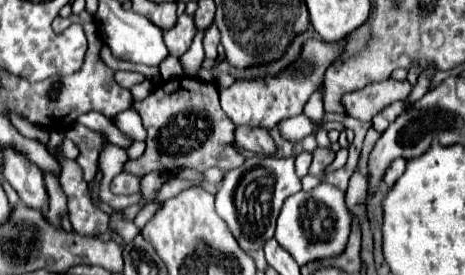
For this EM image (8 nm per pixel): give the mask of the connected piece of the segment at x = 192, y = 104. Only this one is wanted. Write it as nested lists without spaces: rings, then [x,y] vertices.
[[[191,77],[171,79],[157,85],[149,97],[137,101],[135,109],[147,129],[147,149],[139,159],[127,159],[125,171],[137,177],[151,171],[173,173],[181,167],[195,167],[197,171],[221,167],[229,171],[245,161],[243,155],[231,145],[235,125],[231,125],[229,117],[219,107],[215,83],[205,83]]]

